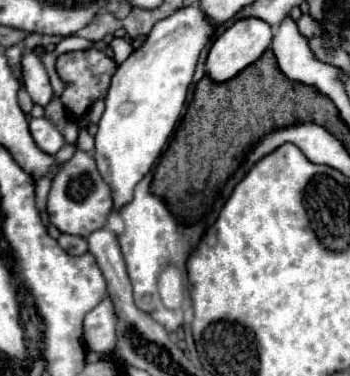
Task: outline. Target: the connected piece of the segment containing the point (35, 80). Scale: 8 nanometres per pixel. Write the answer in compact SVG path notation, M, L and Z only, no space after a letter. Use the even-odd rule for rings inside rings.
M28 50L22 56L22 80L24 80L24 88L28 90L30 98L34 104L46 106L54 94L50 80L48 80L48 72L44 68L44 62L40 58L40 54Z

